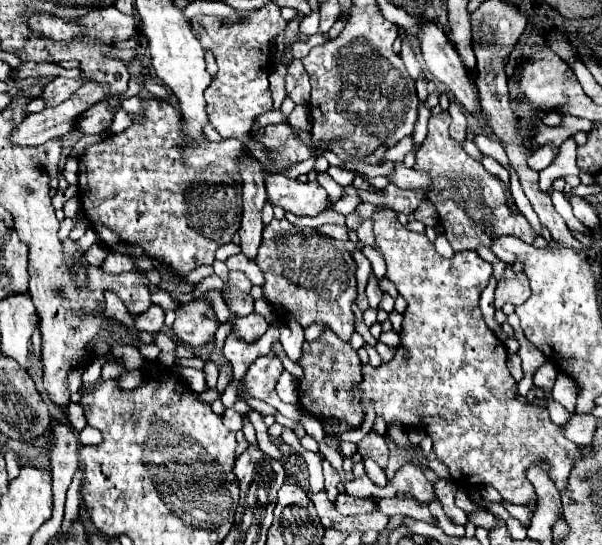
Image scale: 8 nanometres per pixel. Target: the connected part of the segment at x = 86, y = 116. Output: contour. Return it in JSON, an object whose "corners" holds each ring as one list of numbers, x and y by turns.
{"corners":[[111,98,111,100,103,100,103,102,97,102,95,106,91,106,89,110,85,110,79,118,77,118,77,124,75,128,81,132,81,134,99,134,103,130,109,130,111,126,111,120,115,116,115,112,109,112,109,108,117,108,121,104,123,98]]}

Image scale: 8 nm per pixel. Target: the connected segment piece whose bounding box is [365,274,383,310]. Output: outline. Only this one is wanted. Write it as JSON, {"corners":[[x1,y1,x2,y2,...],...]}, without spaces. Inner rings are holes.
{"corners":[[371,274,371,278,369,278,369,284,367,284,365,294,367,294,369,306,371,306,373,310,379,310,379,302,381,302,381,298,383,298,383,292,379,290,379,286,377,286,377,278,375,278,373,274]]}

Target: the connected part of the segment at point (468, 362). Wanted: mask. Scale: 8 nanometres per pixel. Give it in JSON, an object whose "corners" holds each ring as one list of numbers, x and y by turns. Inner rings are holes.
{"corners":[[383,208,381,212,375,212,375,214,371,216,371,220,373,220,375,246,379,248,379,252,381,252,385,264,387,264,387,274,385,274,385,276,397,286,399,294,407,300,409,308,407,308,405,320,403,320,401,348,397,348,395,358,393,358,391,362,387,362,387,364,381,364,379,368,373,368,371,364,363,364,363,382,361,382,359,388,353,388,353,390,357,390,357,392,363,394,363,406,367,408,367,406,371,404,371,400,373,400,375,410,377,410,377,416,383,416,387,422,393,422,395,418,399,418,399,420,401,420,401,426,405,426,405,428,419,428,419,426,421,426,421,428,433,438,433,450,435,450,437,458,439,458,443,464,449,466,451,478,453,478,453,482,459,484,459,486,479,486,479,484,487,484,487,486,493,486,493,488,501,494,503,500,509,500,511,504,527,504,529,500,535,498,535,494,533,494,531,482,525,478,525,470,527,470,533,462,545,460,545,462,549,462,549,466,551,466,549,472,551,472,551,478,553,478,555,486,557,486,559,490,563,490,563,488,565,488,565,482,567,482,567,476,569,476,569,470,573,468,573,460,581,458,581,450,579,450,577,444,569,442,569,440,561,434,561,426,555,426,555,424,549,420,549,412,547,412,547,410,541,410,539,406,531,404,527,398,515,396,515,384,517,384,517,382,515,382,515,378,513,378,513,376,509,374,509,370,507,370,507,352,505,352,505,346,503,346,503,342,487,328,487,324,483,322,481,310,479,310,479,296,481,296,483,288,487,286,487,282,489,282,489,278,491,278,491,274,493,274,493,266,491,266,489,262,481,260,481,258,477,256,477,252,473,252,473,250,469,250,469,252,457,252,451,260,439,256,439,254,435,252,435,246,429,244,427,236,425,236,425,234,415,234,415,232,407,230,407,228,397,220,397,212,391,210,391,208]]}

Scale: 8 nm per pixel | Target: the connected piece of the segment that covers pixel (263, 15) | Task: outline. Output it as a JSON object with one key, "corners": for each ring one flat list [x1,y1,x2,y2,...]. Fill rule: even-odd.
{"corners":[[267,2,257,10,239,12,239,20,231,20,231,18,223,18,223,16,195,16,195,18,191,18,193,34,201,40,203,48,209,48,209,52,215,56,217,66,219,66,211,86,205,90,211,126,221,134,221,138,237,138,247,144,252,155,270,170,275,170,275,164,269,160,263,146,251,139,249,132,251,132,253,120,259,114,271,110,273,102,271,102,271,90,269,90,269,80,267,80,271,74,271,68,273,68,271,38,275,38,279,32,283,32,285,26,287,26,287,22,281,18,281,8,275,2]]}

